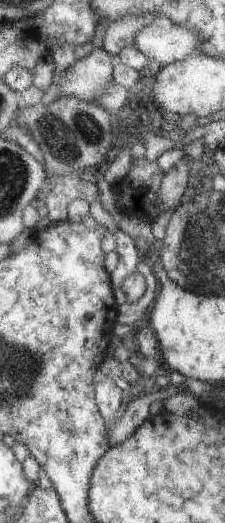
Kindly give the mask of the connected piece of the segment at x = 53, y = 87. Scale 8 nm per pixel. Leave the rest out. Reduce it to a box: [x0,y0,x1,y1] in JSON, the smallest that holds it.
[40,48,115,104]

